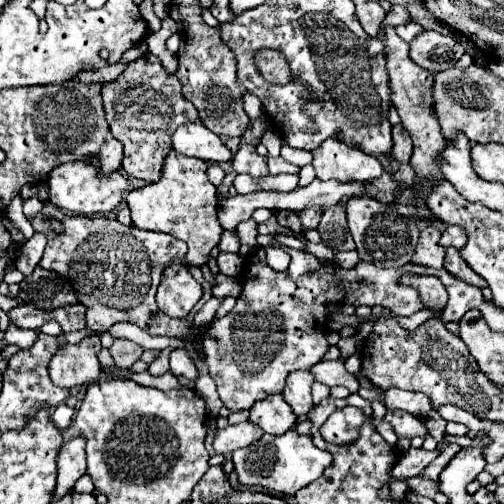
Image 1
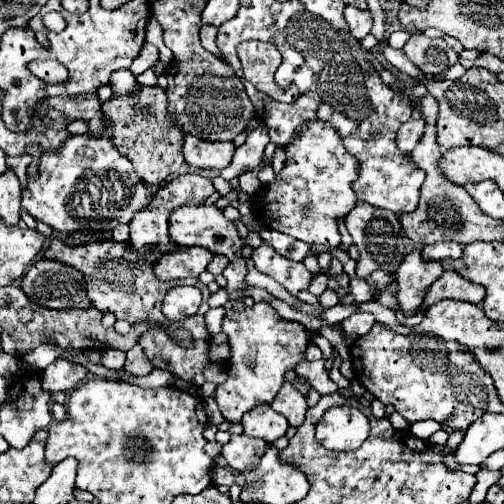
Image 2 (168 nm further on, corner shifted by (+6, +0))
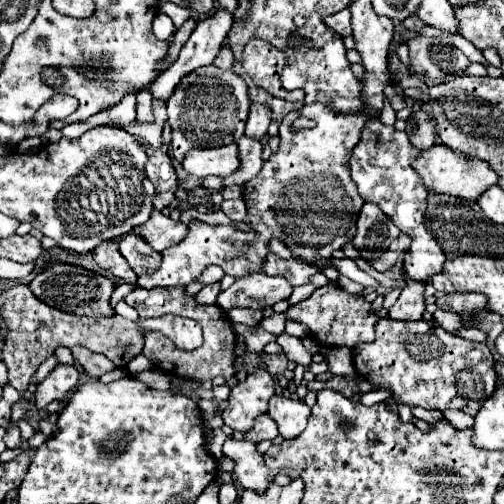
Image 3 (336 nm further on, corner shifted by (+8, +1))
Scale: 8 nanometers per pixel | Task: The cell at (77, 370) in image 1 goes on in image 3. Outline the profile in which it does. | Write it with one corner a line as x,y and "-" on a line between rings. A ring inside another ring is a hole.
72,365
56,367
46,377
46,381
42,381
36,389
36,395
34,395
36,409
46,409
46,405
52,401
66,401
70,391
76,387
76,383
78,383
76,367
72,367

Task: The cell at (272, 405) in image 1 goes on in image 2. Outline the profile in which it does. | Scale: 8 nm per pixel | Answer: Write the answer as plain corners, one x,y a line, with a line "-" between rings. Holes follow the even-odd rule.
258,404
258,408
252,408
246,412
246,416
242,416
242,426
244,434
274,442
286,434
288,420
282,414
274,412
268,404

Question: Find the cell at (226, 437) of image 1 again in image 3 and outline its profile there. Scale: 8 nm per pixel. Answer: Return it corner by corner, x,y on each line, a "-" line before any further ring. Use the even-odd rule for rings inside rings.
228,437
224,441
224,455
236,463
234,477
238,481
238,485
244,489
264,493
276,477
276,471
272,471
264,465
264,459
256,451
256,445
246,439
236,441
236,439

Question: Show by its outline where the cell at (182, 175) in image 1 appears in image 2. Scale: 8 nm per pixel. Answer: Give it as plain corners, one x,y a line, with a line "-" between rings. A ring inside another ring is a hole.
180,174
178,178
166,182
164,186
158,188
158,192
152,196
150,204
142,208
142,212
136,212
132,216
132,220
128,222
130,226
130,244
134,250
142,250
146,246
158,246
162,252
174,250
176,244
170,242
170,234
168,234
168,218
170,212
174,212
174,208
180,206
188,206
188,204
204,204
206,198
214,192
214,186
208,178
200,176
200,174

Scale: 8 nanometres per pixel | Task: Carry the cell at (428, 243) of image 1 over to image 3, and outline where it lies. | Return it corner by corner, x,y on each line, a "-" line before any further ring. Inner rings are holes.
406,279
406,287
402,289
398,301
390,307
388,317
394,321
418,321
426,311
424,303
424,285
412,279

